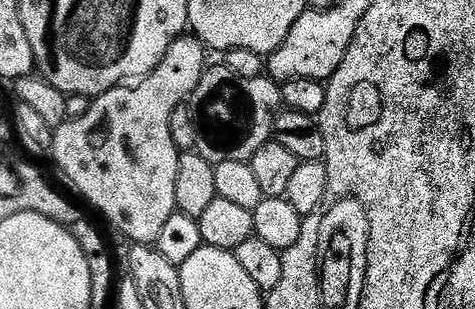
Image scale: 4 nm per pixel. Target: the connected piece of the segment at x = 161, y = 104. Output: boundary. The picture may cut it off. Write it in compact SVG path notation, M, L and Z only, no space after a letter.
M192 36L176 38L167 48L163 60L146 78L136 84L122 84L90 101L84 116L68 119L53 131L51 161L61 169L61 174L122 234L133 244L156 243L163 224L178 213L175 200L175 176L179 176L178 151L171 140L171 116L178 106L195 92L199 80L205 75L206 47Z

